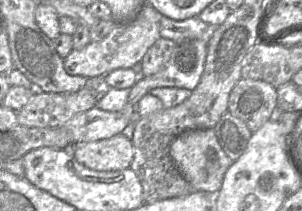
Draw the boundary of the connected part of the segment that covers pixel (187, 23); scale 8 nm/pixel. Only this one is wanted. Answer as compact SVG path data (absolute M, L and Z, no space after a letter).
M166 16L160 19L160 36L170 39L176 44L189 39L198 39L208 43L218 26L205 23L197 16L184 20L172 20Z

